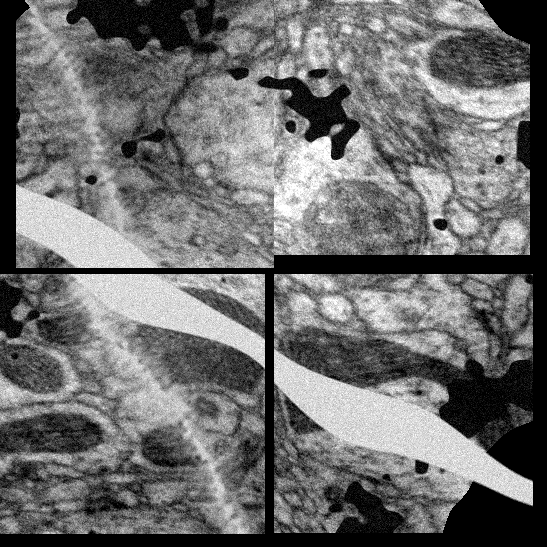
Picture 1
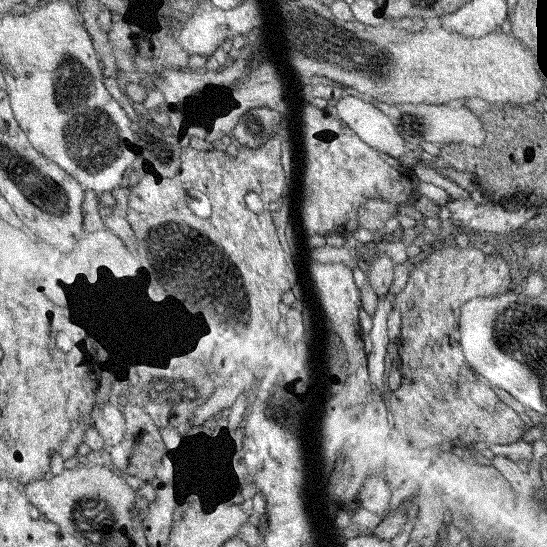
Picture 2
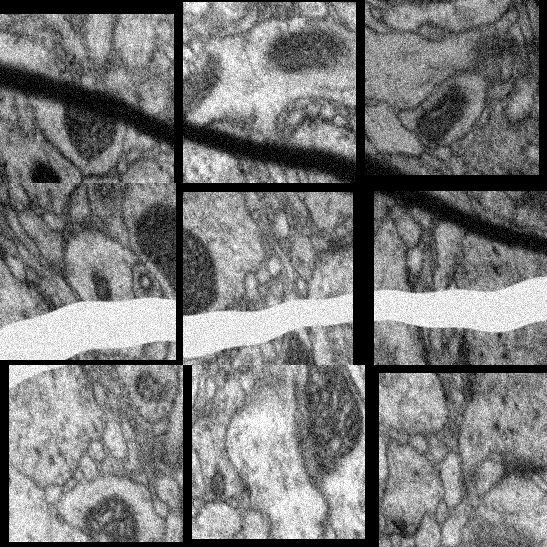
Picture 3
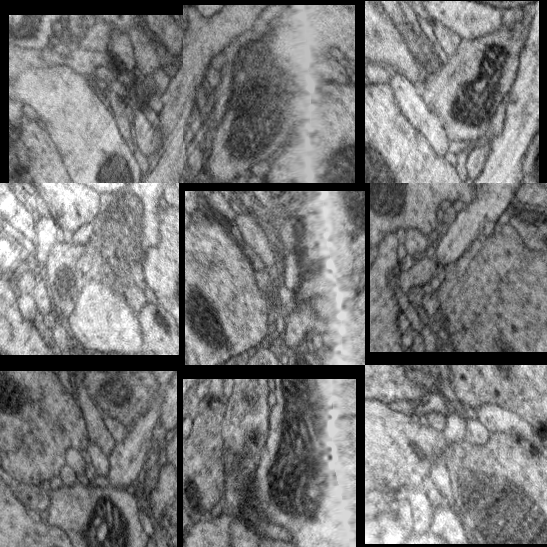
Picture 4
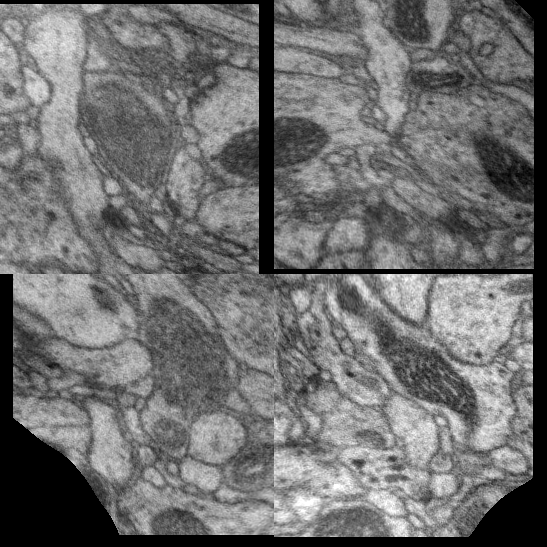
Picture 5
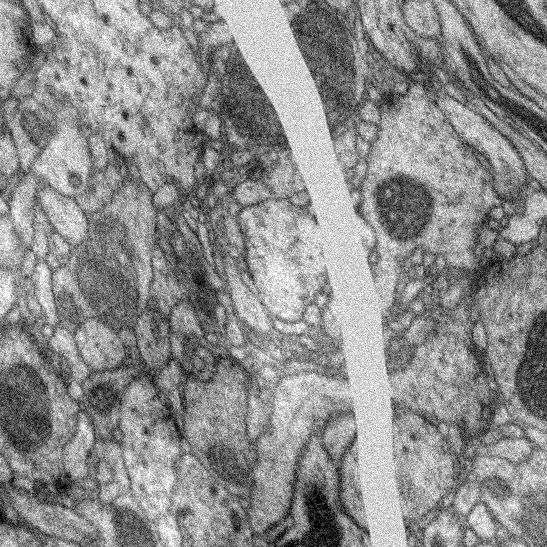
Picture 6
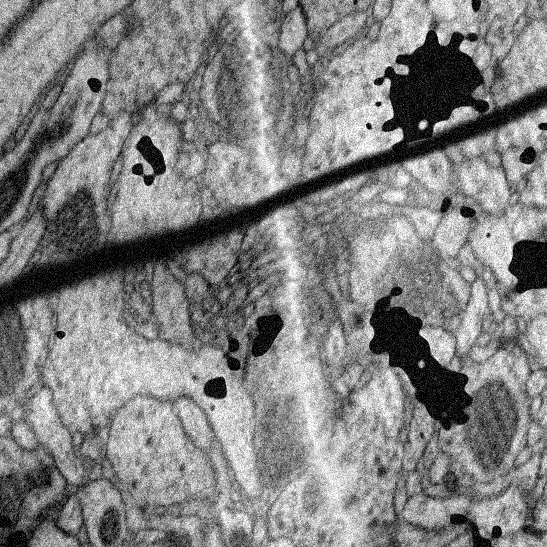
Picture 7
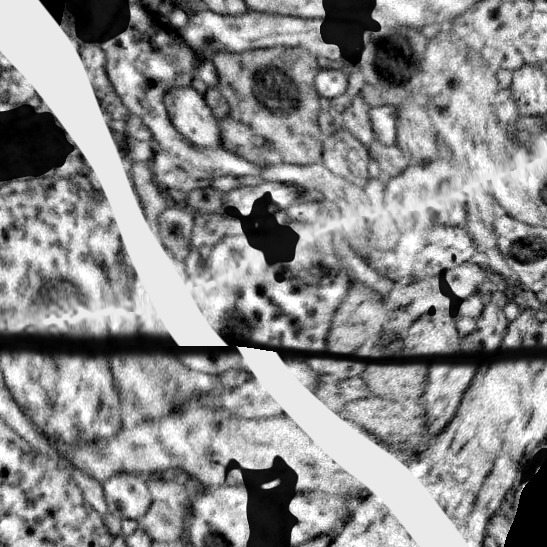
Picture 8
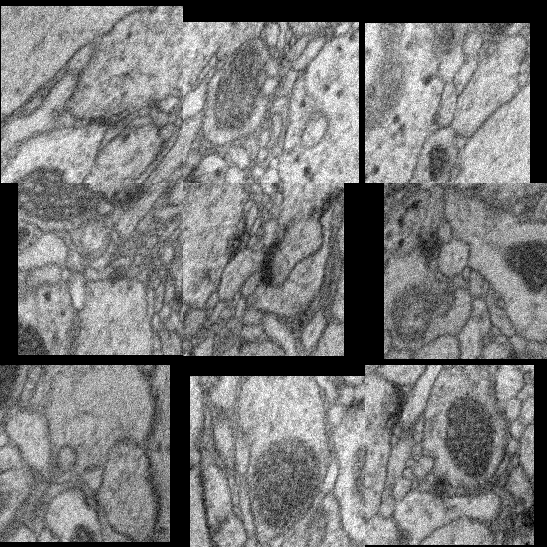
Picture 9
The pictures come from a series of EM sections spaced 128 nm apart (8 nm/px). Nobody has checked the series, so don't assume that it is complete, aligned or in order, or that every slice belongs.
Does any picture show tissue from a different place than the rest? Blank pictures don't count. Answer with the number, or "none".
8

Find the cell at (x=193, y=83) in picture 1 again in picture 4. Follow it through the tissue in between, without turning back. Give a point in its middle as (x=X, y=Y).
(x=382, y=176)

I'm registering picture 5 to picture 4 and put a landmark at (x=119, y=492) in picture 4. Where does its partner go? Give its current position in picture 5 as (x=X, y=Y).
(x=316, y=511)

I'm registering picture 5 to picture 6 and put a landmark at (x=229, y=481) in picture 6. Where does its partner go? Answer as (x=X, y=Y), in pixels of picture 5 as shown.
(x=394, y=434)

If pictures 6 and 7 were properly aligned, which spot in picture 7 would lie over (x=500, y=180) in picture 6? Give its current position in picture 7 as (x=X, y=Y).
(x=89, y=226)

